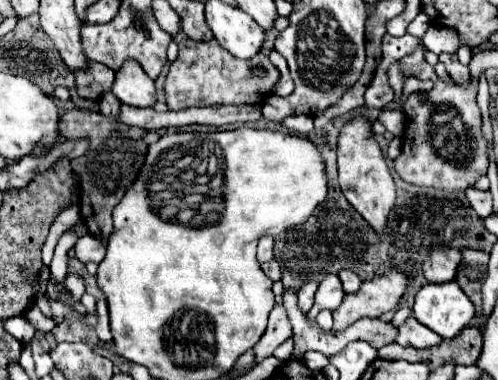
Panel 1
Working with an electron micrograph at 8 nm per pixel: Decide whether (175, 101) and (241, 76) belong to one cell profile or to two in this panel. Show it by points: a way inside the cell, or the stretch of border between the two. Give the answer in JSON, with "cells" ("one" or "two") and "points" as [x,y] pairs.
{"cells":"one","points":[[208,89]]}

